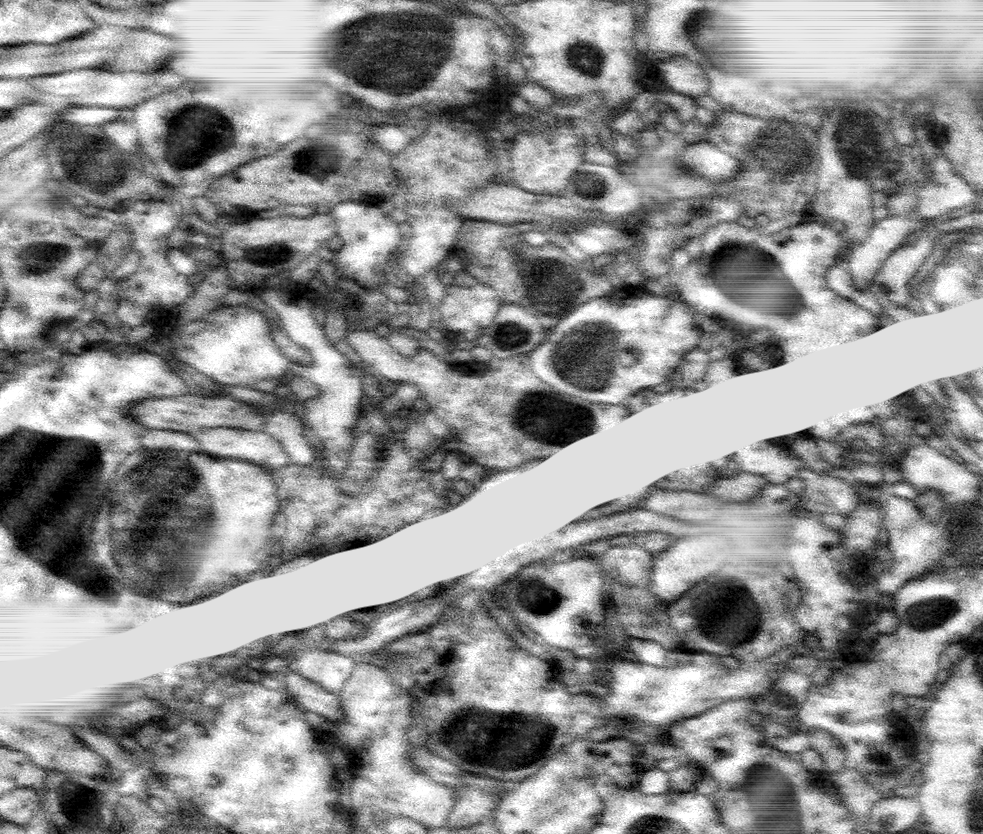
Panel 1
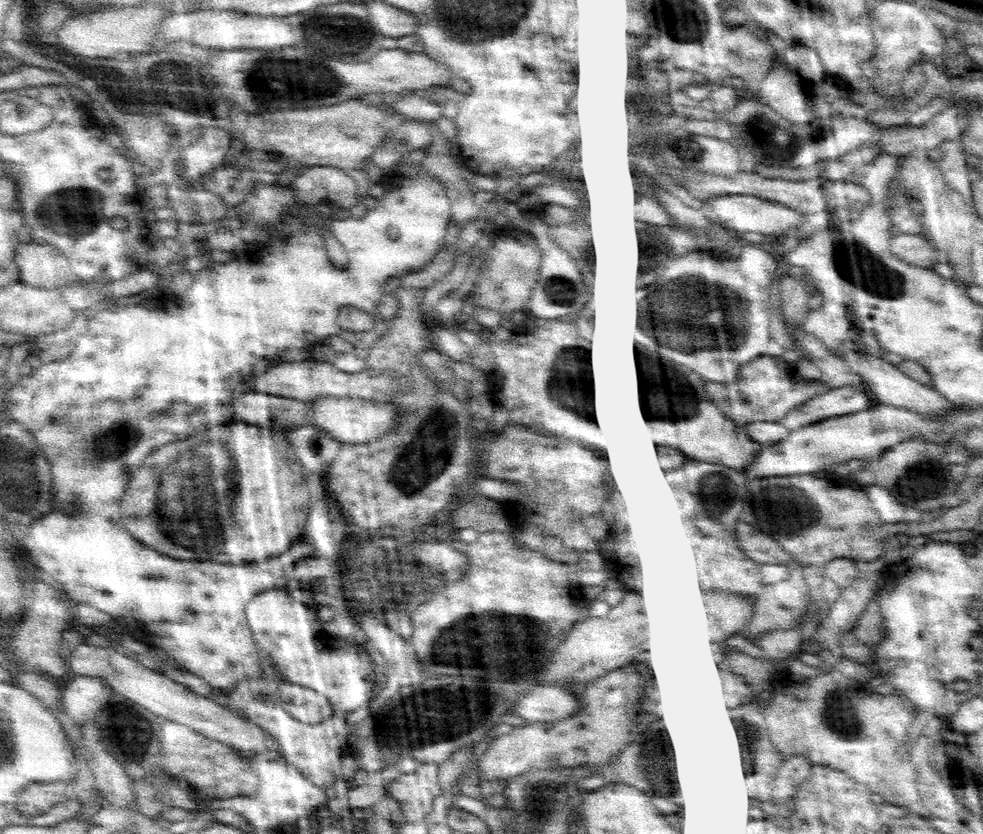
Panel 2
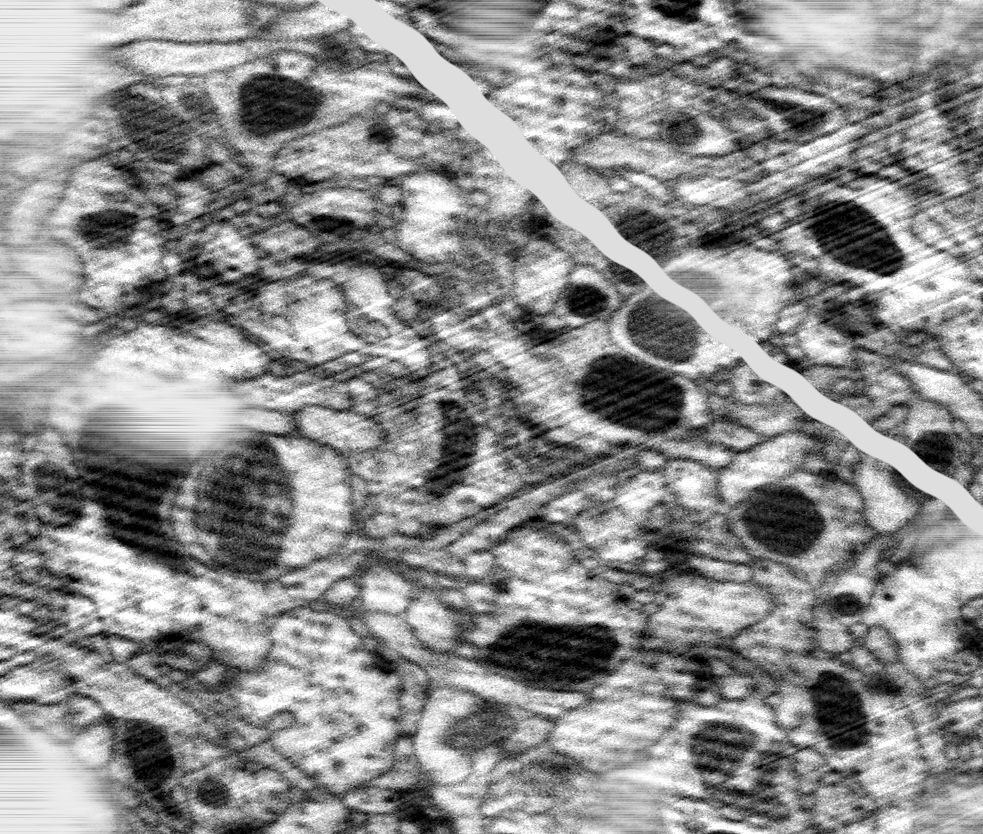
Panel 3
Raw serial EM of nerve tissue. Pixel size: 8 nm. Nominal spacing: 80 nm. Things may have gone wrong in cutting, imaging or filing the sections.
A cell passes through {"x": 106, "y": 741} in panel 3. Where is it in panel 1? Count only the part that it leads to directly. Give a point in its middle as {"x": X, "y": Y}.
{"x": 19, "y": 807}

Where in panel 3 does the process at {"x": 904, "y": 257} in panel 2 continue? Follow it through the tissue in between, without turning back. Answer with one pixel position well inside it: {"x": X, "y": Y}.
{"x": 929, "y": 231}

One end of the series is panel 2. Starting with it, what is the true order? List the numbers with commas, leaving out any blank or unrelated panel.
2, 3, 1

